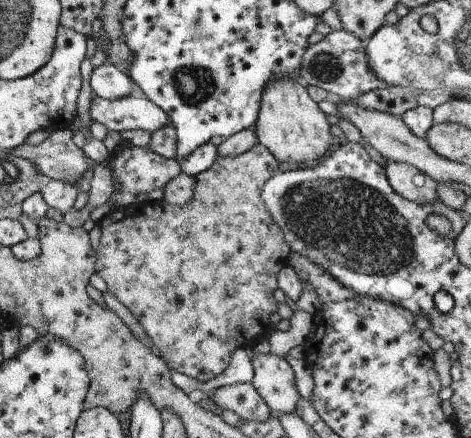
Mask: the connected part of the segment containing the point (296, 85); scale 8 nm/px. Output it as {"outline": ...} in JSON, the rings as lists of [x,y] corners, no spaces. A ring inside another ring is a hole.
{"outline":[[[276,78],[264,86],[258,120],[254,125],[256,136],[284,168],[315,165],[327,155],[330,145],[337,142],[330,132],[330,126],[326,114],[302,83]]]}

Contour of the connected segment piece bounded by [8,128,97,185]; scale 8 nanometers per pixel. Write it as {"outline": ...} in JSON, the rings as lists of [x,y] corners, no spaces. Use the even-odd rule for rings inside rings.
{"outline":[[[70,129],[51,130],[45,140],[31,145],[28,140],[12,148],[10,154],[30,160],[40,174],[65,183],[79,184],[88,167],[97,164],[78,148],[72,140]]]}

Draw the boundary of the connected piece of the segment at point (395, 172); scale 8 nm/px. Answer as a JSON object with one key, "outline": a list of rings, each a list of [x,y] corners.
{"outline":[[[392,161],[387,162],[384,172],[394,192],[400,194],[402,198],[416,204],[434,204],[438,207],[440,202],[436,193],[438,183],[428,174],[420,172],[418,168],[408,163]]]}

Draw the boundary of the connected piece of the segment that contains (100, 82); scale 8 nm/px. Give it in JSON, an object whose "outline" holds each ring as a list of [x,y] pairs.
{"outline":[[[106,62],[93,68],[90,84],[93,93],[100,98],[118,100],[130,96],[133,80],[116,66]]]}

